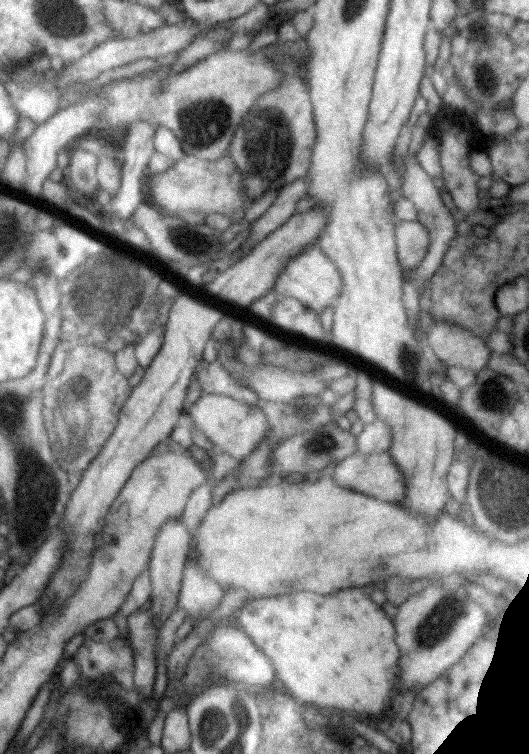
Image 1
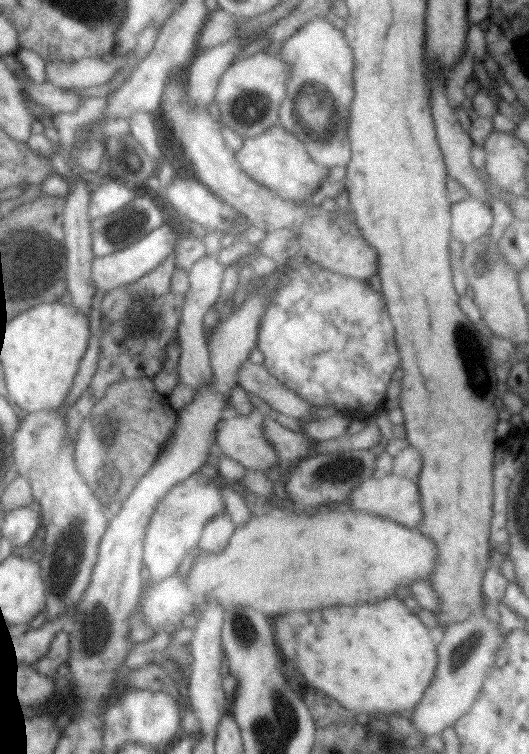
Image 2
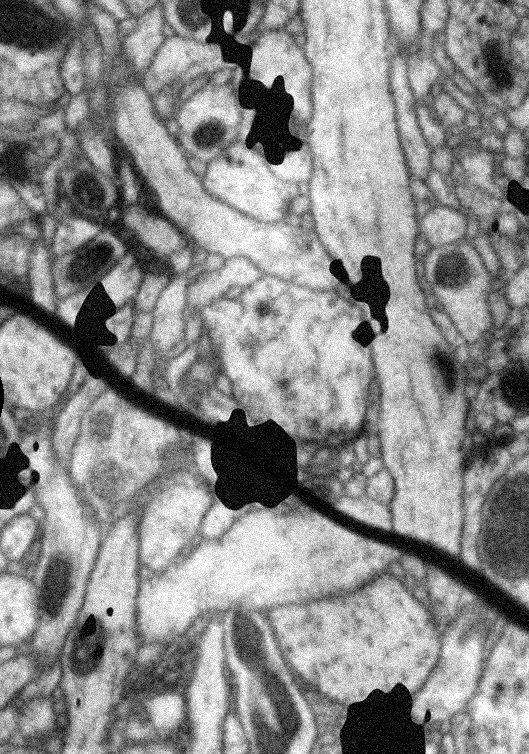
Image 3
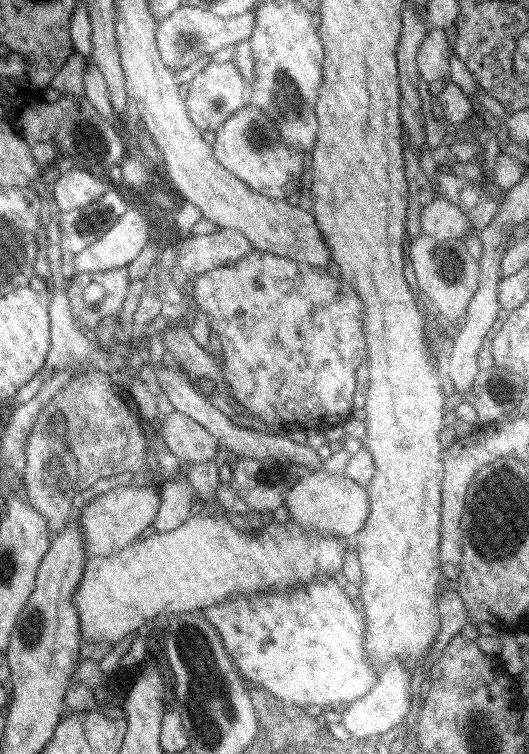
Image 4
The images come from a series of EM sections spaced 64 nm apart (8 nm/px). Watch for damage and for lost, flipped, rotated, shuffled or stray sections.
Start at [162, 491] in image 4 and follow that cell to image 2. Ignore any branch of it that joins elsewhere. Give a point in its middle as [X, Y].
[217, 531]

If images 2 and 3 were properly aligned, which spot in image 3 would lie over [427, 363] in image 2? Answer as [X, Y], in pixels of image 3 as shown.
[399, 378]

